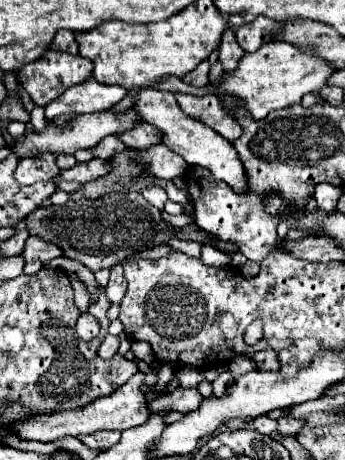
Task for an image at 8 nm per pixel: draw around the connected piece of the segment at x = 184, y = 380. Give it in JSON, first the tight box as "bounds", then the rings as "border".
{"bounds":[174,367,204,389],"border":[[[178,367],[174,371],[174,381],[178,381],[178,387],[186,389],[186,387],[196,387],[200,381],[204,381],[204,371],[198,367]]]}

